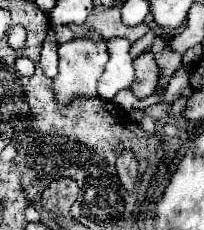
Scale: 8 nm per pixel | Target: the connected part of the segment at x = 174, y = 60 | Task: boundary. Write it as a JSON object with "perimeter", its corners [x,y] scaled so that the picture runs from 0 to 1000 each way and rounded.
{"perimeter":[[[765,165],[755,191],[745,191],[745,235],[765,252],[765,278],[775,278],[775,304],[784,304],[784,357],[775,357],[775,400],[794,400],[843,322],[882,296],[892,278],[892,243],[882,235],[843,235],[843,217],[824,217],[824,183],[804,183],[794,165]]]}

